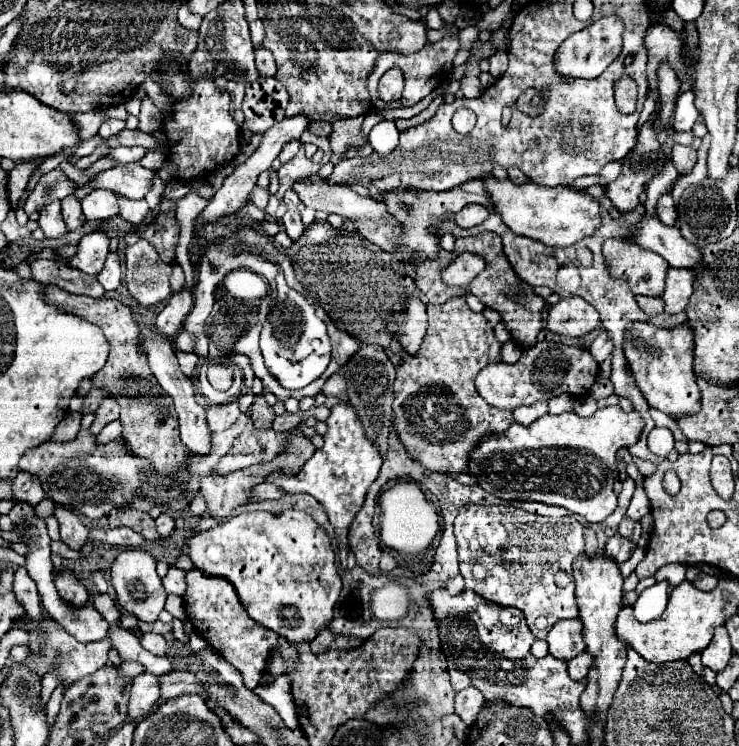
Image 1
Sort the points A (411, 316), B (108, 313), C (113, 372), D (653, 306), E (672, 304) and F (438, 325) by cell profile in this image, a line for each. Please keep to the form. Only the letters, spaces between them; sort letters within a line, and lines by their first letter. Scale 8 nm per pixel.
A
B C
D
E
F

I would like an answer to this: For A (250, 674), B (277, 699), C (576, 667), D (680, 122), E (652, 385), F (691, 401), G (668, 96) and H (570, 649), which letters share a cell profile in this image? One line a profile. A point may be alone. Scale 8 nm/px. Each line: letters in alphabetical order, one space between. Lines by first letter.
A
B
C
D
E F
G
H

